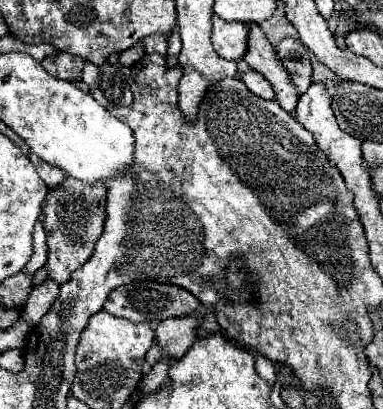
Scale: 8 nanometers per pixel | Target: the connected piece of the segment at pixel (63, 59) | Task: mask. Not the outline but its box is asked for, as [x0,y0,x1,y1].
[40,52,84,80]

